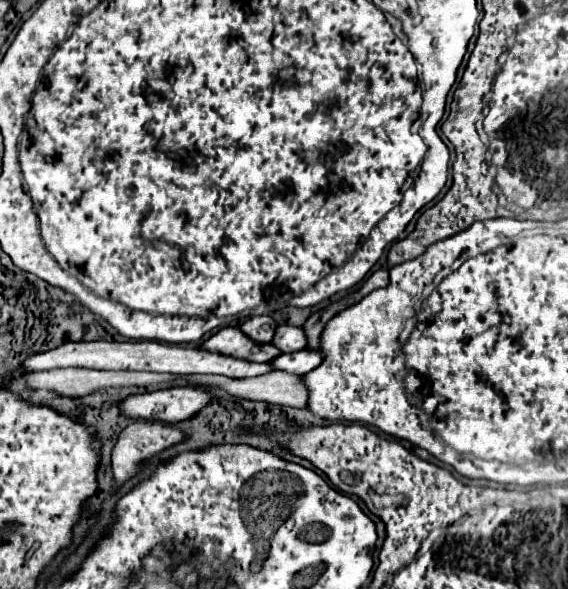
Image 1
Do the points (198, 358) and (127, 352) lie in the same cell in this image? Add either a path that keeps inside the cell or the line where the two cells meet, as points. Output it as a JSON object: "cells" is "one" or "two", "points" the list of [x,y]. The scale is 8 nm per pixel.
{"cells":"one","points":[[162,352]]}

